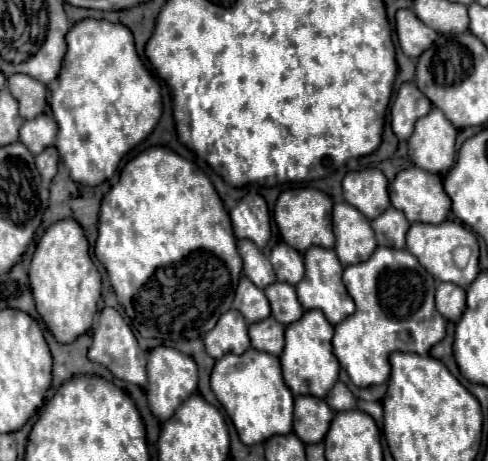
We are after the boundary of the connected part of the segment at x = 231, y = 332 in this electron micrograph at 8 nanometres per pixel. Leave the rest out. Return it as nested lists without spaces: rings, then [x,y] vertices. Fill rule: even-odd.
[[[235,308],[225,312],[225,316],[221,316],[205,336],[205,350],[213,358],[221,358],[227,352],[243,354],[249,346],[247,322]]]

